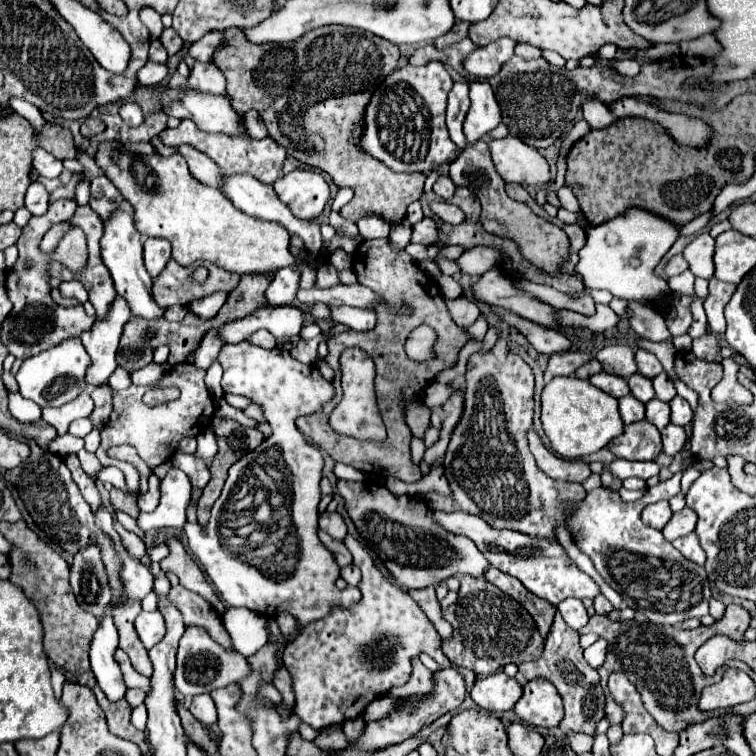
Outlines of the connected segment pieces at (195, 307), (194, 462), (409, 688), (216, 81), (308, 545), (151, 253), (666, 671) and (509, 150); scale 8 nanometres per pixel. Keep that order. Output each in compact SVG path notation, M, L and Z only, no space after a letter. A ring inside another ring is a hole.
M216 292L216 294L204 296L204 298L200 298L200 300L194 300L194 302L190 304L190 310L192 310L196 316L200 316L200 318L210 320L210 318L214 318L214 316L218 314L218 310L224 306L226 296L228 296L228 294L224 294L224 292Z
M178 452L178 454L172 456L172 464L186 472L186 476L190 478L192 488L204 490L206 484L210 482L208 464L202 458L198 458L196 454L182 454L182 452Z
M414 660L412 666L412 678L400 688L400 698L408 698L414 694L430 694L430 690L434 688L434 672L430 672L420 660Z
M196 62L190 72L188 86L202 92L226 94L226 78L214 62Z
M248 342L224 346L224 350L220 350L220 364L224 368L224 392L244 394L260 404L272 426L272 436L230 466L228 480L212 506L208 524L184 524L188 546L228 606L246 606L264 614L286 610L300 622L300 628L304 628L324 618L334 606L352 606L361 598L357 587L348 585L338 590L334 586L340 576L340 566L318 538L318 502L324 460L320 450L309 444L294 424L298 416L320 410L322 404L332 398L334 388L322 378L316 366L302 364L292 358L288 350L280 348L266 350ZM250 490L256 490L256 500L260 500L258 506L270 502L274 508L270 518L262 524L254 520L256 506L250 510L232 510ZM240 528L246 528L244 534L238 532Z
M164 238L144 240L144 266L152 278L156 278L164 270L170 256L172 256L172 248L168 246L168 240Z
M738 604L726 606L724 616L718 622L714 622L712 626L698 626L696 630L676 630L672 626L660 626L660 624L650 624L650 622L638 624L634 620L614 622L608 616L594 614L580 632L596 632L600 638L610 642L608 658L598 668L600 685L606 694L606 718L612 724L621 724L625 717L623 709L613 700L608 690L610 672L624 672L628 678L632 678L632 670L636 670L636 666L644 666L644 670L652 670L652 666L656 666L656 682L648 682L648 678L644 678L644 682L640 682L640 694L642 694L646 710L652 714L652 718L664 730L670 732L672 728L676 728L676 732L680 732L682 728L686 728L690 724L704 722L704 720L712 718L714 716L712 712L700 712L696 708L696 704L698 704L702 688L708 684L714 684L716 680L706 678L698 670L694 652L698 650L698 646L702 646L704 638L710 638L714 634L726 634L732 640L742 642L744 632L748 630L748 624L750 624L750 614L748 614L748 610L744 610ZM660 680L664 680L664 682L660 682ZM668 680L672 680L672 686L676 686L676 704L672 700L672 686L668 686Z
M506 136L500 140L488 142L494 166L506 182L544 186L552 182L552 174L544 156L526 146L520 138Z

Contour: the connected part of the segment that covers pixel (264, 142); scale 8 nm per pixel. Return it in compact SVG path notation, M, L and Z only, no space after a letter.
M182 120L180 126L176 130L164 130L160 134L162 142L166 146L180 146L180 144L190 144L194 148L198 148L200 152L204 152L206 156L210 156L224 174L252 174L254 178L258 178L264 184L274 184L280 174L282 174L282 164L286 160L286 152L284 148L276 146L276 142L266 136L262 140L252 140L252 138L228 138L226 134L204 134L192 120Z

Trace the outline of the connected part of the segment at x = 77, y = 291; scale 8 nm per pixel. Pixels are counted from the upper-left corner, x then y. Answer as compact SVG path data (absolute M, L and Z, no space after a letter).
M78 280L62 282L62 284L60 284L60 290L62 290L64 296L72 296L72 298L76 298L80 304L84 304L84 302L88 300L88 292L84 290L82 282L78 282Z

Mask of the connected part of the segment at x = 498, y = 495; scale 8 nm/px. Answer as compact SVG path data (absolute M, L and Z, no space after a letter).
M492 350L476 352L468 360L466 370L466 408L464 418L456 426L450 446L444 456L444 474L450 482L452 496L456 504L468 514L482 516L494 528L512 528L530 536L554 538L556 526L566 526L564 522L564 502L580 502L586 496L582 484L560 482L548 478L532 458L528 450L526 434L532 428L534 416L534 372L532 368L514 352L508 352L506 360L498 360Z

